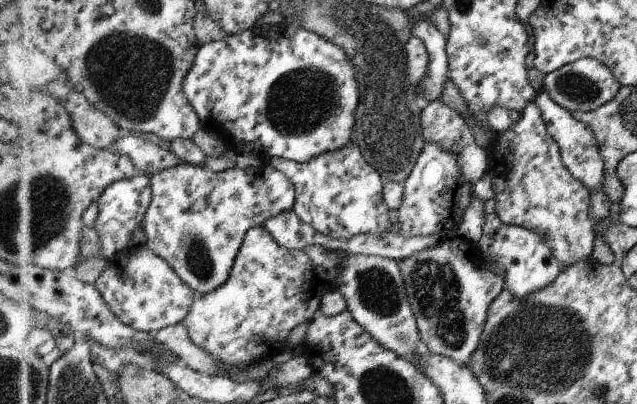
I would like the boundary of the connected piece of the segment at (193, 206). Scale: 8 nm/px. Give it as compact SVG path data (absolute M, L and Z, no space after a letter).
M184 164L151 176L153 200L143 219L147 246L167 259L199 296L212 293L231 278L248 231L264 227L270 217L292 211L295 183L271 164L215 172L198 164Z

